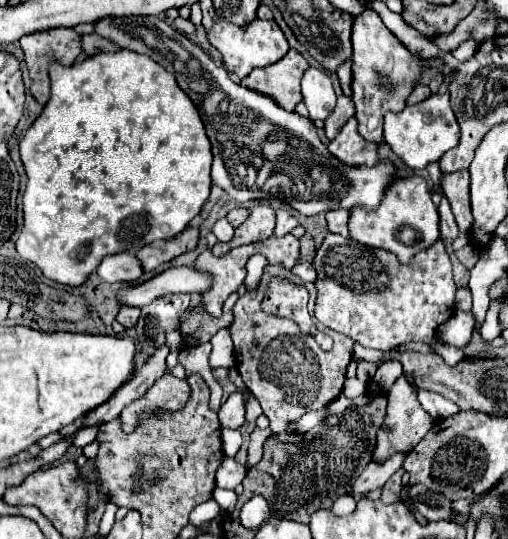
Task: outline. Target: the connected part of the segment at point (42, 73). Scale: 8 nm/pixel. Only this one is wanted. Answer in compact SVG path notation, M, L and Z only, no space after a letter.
M64 27L26 35L20 39L20 47L24 51L24 59L32 79L30 91L40 103L46 103L50 95L50 65L58 61L60 65L68 67L82 53L80 35Z

